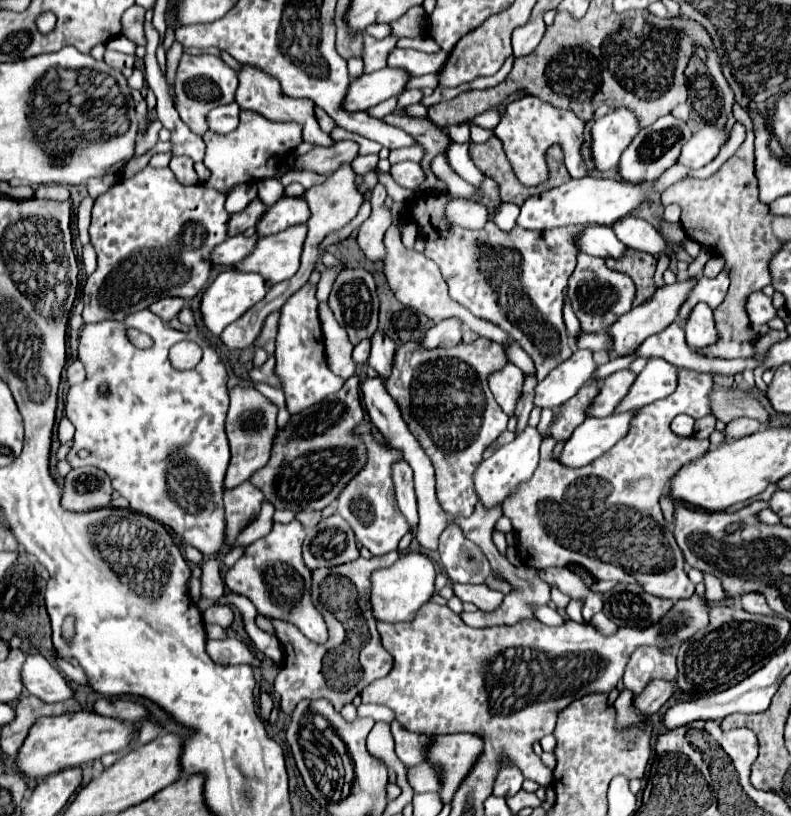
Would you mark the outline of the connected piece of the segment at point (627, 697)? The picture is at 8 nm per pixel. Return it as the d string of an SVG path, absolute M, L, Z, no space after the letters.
M623 689L615 701L615 707L617 707L617 725L619 727L631 727L635 723L639 723L639 717L641 713L635 711L633 707L633 693L629 689Z

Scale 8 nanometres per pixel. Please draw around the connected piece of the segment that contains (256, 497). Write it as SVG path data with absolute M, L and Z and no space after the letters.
M247 481L235 489L227 489L223 493L223 503L225 503L225 517L227 517L223 547L229 547L223 557L223 563L227 567L233 567L237 559L243 555L243 547L235 547L237 537L259 515L263 493Z

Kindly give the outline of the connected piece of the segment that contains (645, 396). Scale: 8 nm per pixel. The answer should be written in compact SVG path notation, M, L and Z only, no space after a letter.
M647 359L647 365L637 375L635 385L631 385L631 391L623 397L623 403L619 403L619 407L613 413L641 409L657 399L671 395L675 387L677 387L677 367L671 367L671 363L663 359Z

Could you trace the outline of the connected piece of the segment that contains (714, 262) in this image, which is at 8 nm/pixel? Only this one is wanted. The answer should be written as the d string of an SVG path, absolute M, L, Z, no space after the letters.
M711 257L707 263L705 263L705 267L703 267L703 275L705 277L717 277L719 273L721 273L721 265L723 261L721 259L717 259L717 257Z

